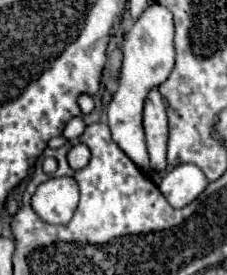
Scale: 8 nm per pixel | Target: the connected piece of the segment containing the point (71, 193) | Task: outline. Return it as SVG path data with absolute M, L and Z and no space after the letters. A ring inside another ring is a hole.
M72 177L50 178L38 186L31 206L46 223L68 223L78 207L78 183Z

